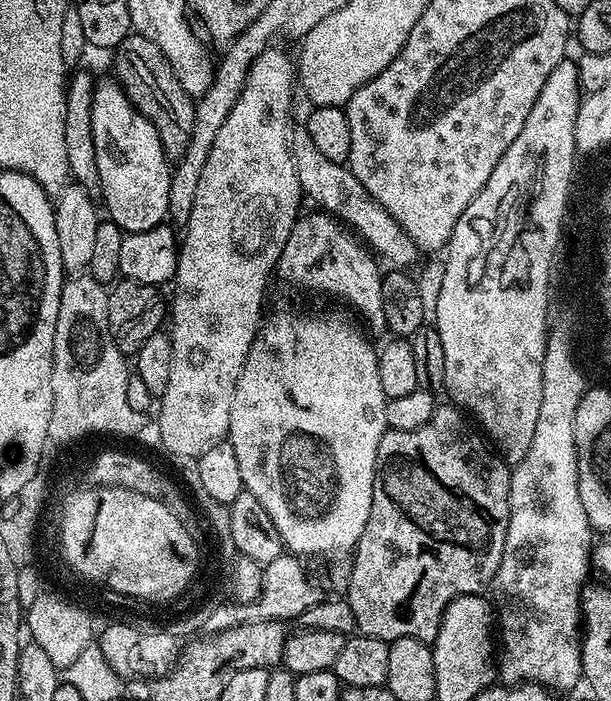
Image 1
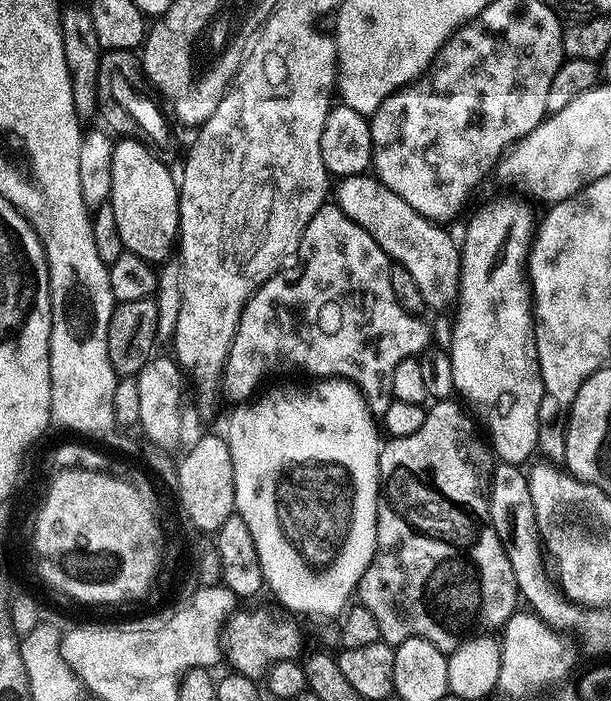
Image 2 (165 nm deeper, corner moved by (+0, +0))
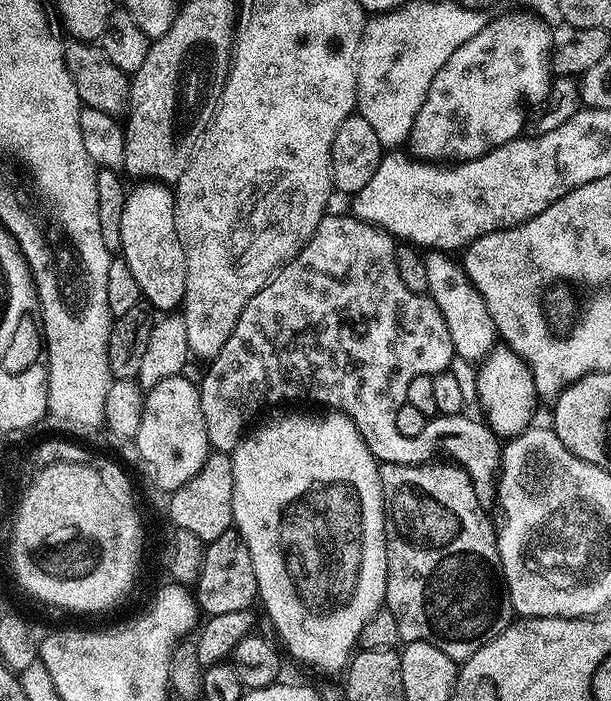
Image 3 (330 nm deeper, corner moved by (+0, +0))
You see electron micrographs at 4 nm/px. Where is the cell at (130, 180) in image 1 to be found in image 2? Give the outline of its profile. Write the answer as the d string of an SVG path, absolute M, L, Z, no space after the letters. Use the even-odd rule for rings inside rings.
M117 139L114 143L114 158L110 166L110 203L125 249L156 266L173 255L178 240L180 189L174 172L172 176L171 170L155 156L157 153L148 152L149 145L136 140Z

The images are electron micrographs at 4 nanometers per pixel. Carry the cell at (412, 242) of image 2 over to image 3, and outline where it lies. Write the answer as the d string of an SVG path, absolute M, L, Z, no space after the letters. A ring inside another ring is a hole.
M435 250L429 251L427 255L423 257L428 279L427 295L431 296L438 306L438 310L450 330L453 353L459 359L461 356L464 360L478 362L488 355L498 338L494 322L486 310L486 302L464 273L463 267L457 261L456 264L452 261L451 255Z

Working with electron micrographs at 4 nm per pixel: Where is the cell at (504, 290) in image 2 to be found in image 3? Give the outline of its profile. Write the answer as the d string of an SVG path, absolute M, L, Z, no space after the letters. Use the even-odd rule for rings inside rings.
M496 346L479 361L480 373L476 376L476 396L480 399L483 419L501 438L521 436L533 423L538 397L532 370L520 355L507 346Z

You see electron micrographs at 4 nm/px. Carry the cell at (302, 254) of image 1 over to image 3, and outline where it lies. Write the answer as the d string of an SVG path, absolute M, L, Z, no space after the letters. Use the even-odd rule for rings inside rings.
M325 214L320 219L314 234L304 243L299 254L288 261L268 283L264 284L262 290L258 290L258 294L254 294L254 298L250 298L250 302L246 302L230 338L226 338L226 346L222 346L220 353L213 356L207 365L204 378L199 382L198 387L202 418L206 418L208 443L215 451L230 454L240 445L246 429L253 423L253 421L251 422L252 416L248 412L258 411L260 404L276 404L279 400L300 400L303 396L309 396L316 404L325 404L323 406L325 409L343 412L344 415L349 416L354 422L354 426L360 431L360 437L368 436L366 446L372 444L372 436L378 436L381 445L384 446L397 443L398 426L394 423L394 418L398 414L398 406L402 406L407 401L410 382L414 382L414 378L419 376L433 377L438 372L449 371L451 364L448 363L454 360L450 330L432 297L406 290L406 282L402 282L402 278L398 278L398 266L394 262L397 241L377 225L367 224L366 221L359 220L354 215L332 215Z

